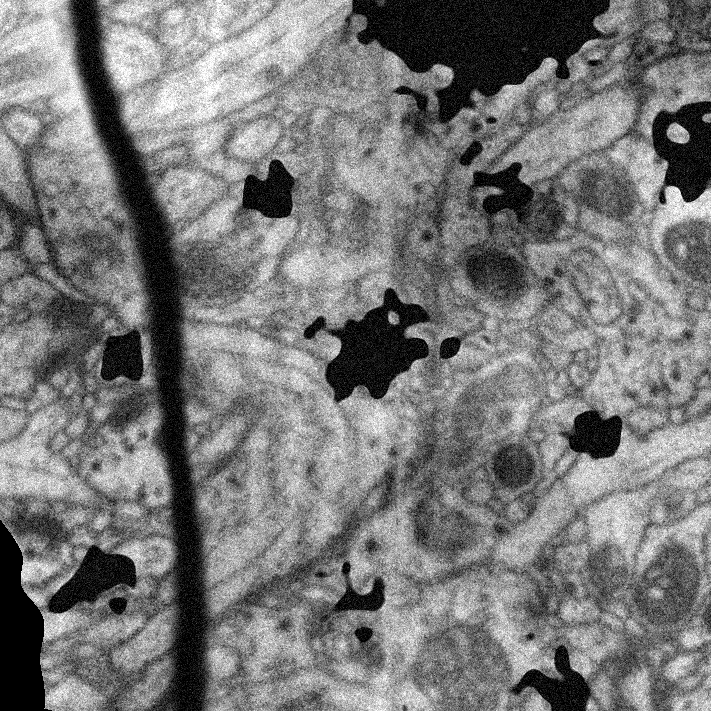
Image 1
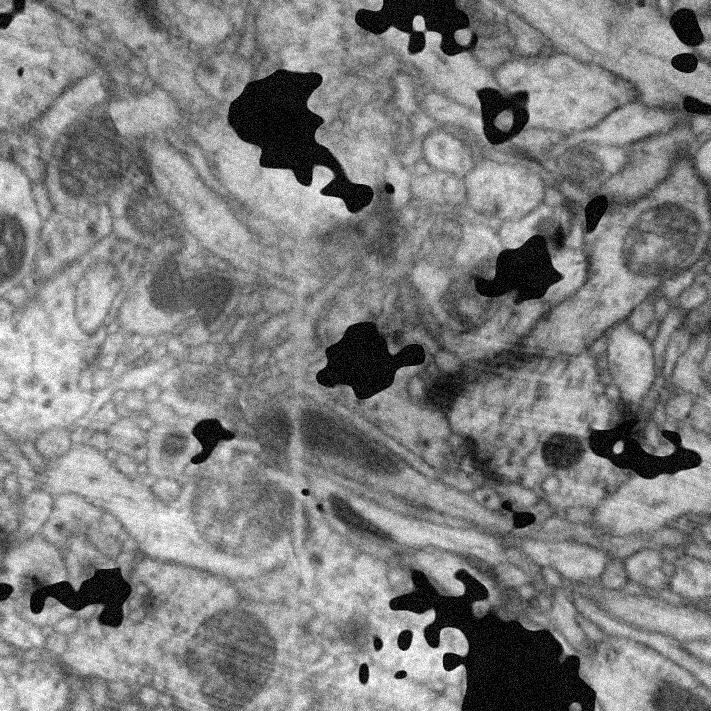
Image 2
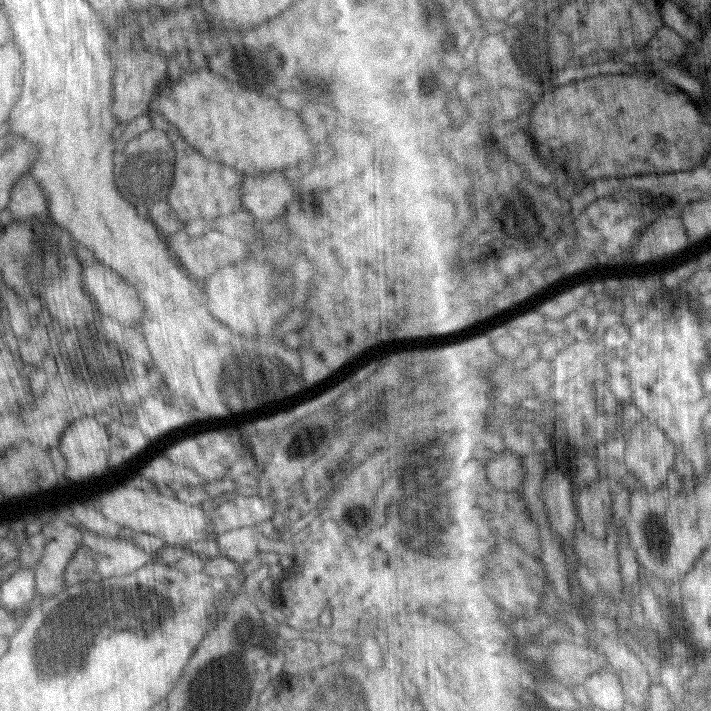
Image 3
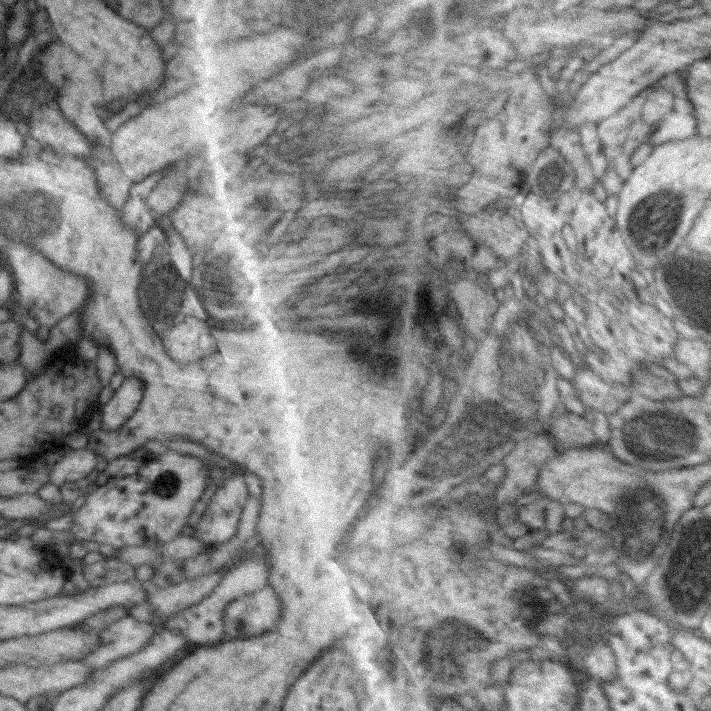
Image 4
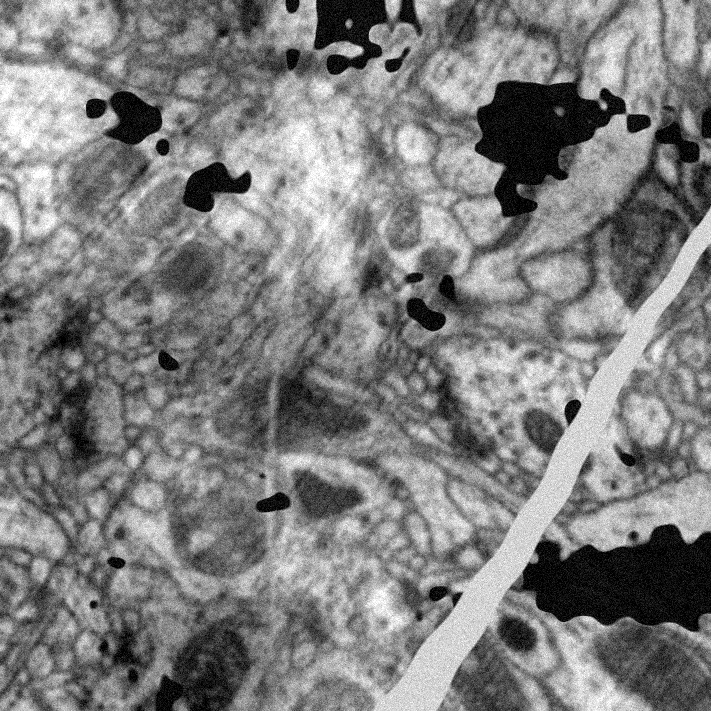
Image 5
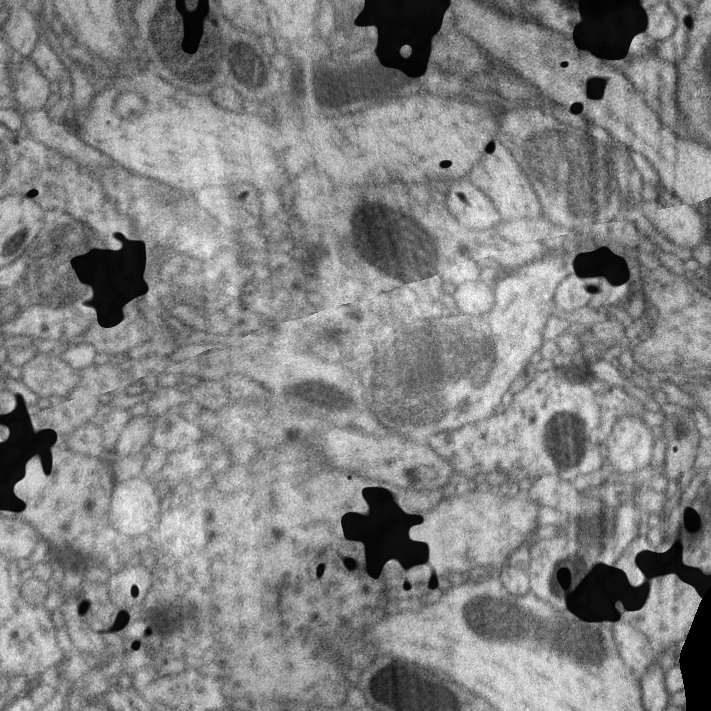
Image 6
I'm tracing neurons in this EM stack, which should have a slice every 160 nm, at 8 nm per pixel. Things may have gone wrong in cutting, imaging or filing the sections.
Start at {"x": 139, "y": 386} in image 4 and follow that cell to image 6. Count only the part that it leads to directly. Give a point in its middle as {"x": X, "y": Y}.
{"x": 630, "y": 445}

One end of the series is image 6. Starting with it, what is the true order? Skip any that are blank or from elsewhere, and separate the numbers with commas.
6, 3, 5, 2, 1, 4

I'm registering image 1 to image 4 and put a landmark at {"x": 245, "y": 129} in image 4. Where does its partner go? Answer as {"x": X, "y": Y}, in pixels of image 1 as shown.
{"x": 243, "y": 136}

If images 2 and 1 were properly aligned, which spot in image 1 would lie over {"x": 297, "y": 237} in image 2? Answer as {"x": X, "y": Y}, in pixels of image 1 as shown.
{"x": 393, "y": 213}

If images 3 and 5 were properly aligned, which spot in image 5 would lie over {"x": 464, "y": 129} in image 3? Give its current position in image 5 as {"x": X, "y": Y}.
{"x": 238, "y": 105}

